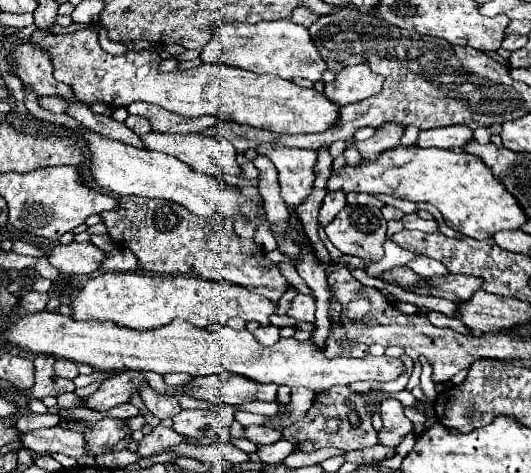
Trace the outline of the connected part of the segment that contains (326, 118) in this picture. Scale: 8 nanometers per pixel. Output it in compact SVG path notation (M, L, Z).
M93 25L61 35L37 29L31 33L27 43L43 47L49 53L55 79L69 85L75 97L85 105L105 103L115 109L129 107L133 101L147 101L183 117L229 115L235 123L289 135L323 133L327 127L337 123L339 115L337 105L323 93L315 89L303 89L293 81L285 81L275 75L257 75L231 65L207 63L185 71L173 69L169 73L161 73L161 57L157 51L133 49L129 45L123 55L111 55L101 49L97 29Z

